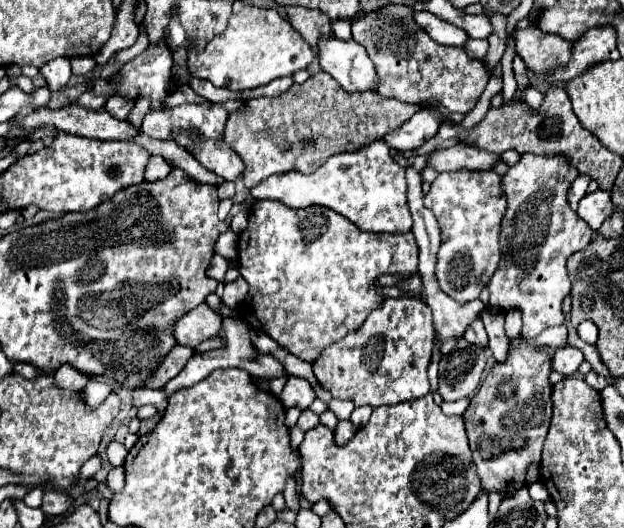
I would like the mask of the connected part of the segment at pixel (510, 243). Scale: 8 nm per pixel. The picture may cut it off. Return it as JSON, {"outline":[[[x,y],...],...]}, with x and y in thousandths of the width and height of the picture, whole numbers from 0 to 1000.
{"outline":[[[841,290],[806,335],[816,392],[803,426],[806,494],[780,544],[787,555],[784,578],[809,589],[832,585],[838,597],[835,631],[845,642],[861,638],[877,619],[902,616],[899,574],[915,547],[905,498],[950,453],[950,434],[909,384],[909,362],[925,331],[928,324],[909,294]]]}

